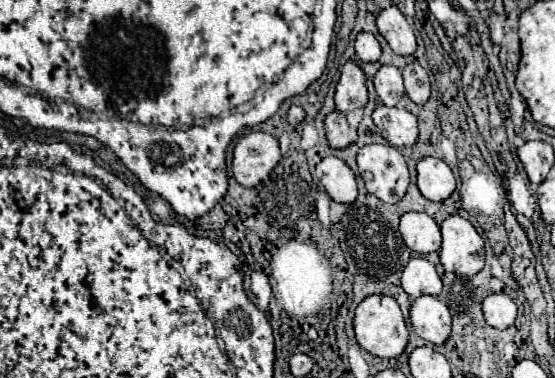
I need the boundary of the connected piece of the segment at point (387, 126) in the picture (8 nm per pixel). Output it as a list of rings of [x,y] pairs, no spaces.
[[[377,106],[373,112],[373,122],[381,130],[381,136],[401,148],[401,146],[413,146],[419,138],[417,130],[417,116],[413,116],[407,110],[399,108],[387,108],[387,106]]]

